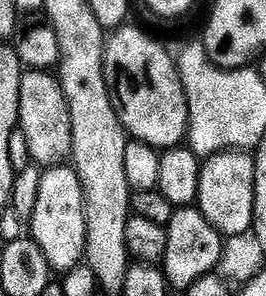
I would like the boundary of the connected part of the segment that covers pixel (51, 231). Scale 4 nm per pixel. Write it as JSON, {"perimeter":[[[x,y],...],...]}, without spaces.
{"perimeter":[[[48,168],[42,174],[36,207],[29,216],[29,222],[30,236],[39,244],[56,274],[66,275],[80,268],[87,247],[87,216],[83,205],[83,188],[74,168]]]}

